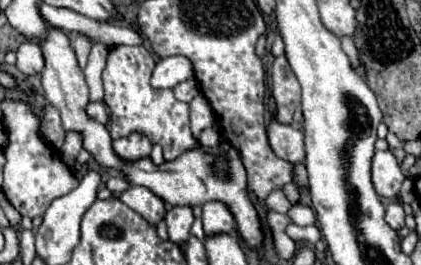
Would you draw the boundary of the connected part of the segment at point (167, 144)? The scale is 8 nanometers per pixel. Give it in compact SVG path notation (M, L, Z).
M111 47L107 55L107 65L103 69L103 87L105 87L105 105L111 109L111 137L119 139L133 131L141 131L149 137L151 143L163 147L165 159L171 161L183 151L197 147L197 141L189 129L189 105L175 99L171 89L153 89L149 85L151 71L155 67L153 55L147 47Z

